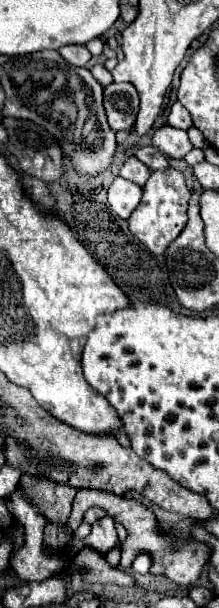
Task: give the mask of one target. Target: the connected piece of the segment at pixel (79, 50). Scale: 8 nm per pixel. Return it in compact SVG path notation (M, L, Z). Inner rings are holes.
M66 45L66 47L62 47L62 49L60 49L60 55L62 55L68 63L78 65L78 67L86 65L86 63L88 63L88 59L92 57L92 55L90 55L90 51L88 51L84 45Z

